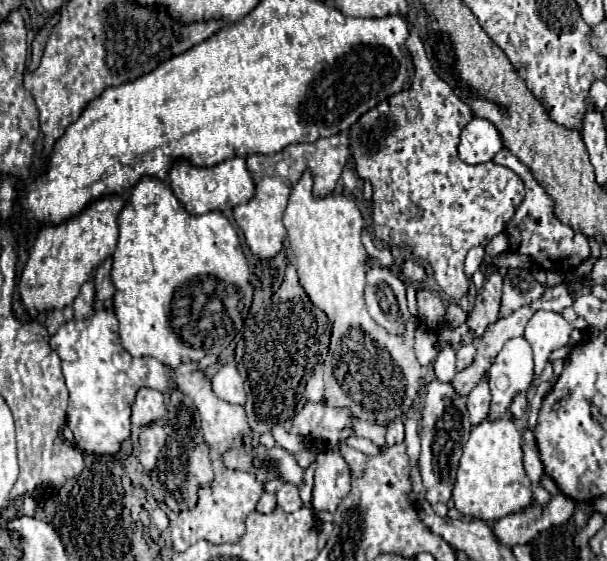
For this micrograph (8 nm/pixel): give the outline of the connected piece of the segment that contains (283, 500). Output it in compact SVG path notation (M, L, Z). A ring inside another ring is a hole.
M282 484L276 498L278 498L278 508L282 508L284 512L296 512L302 506L302 500L298 496L298 488L292 484Z

